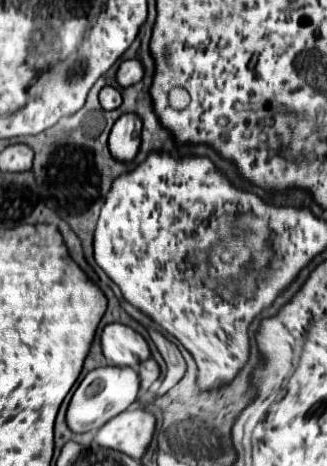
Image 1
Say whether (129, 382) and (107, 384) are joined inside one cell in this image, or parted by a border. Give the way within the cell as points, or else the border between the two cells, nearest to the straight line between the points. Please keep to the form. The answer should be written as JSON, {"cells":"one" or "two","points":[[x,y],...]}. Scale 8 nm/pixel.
{"cells":"one","points":[[118,384]]}

